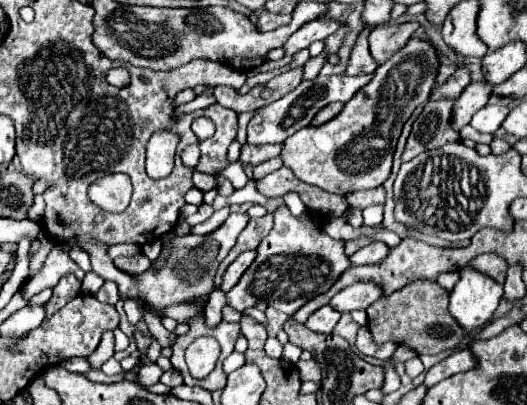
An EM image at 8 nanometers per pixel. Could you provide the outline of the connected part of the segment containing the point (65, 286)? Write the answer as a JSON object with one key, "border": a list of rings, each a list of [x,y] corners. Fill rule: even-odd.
{"border":[[[65,274],[59,284],[53,288],[53,296],[51,300],[45,304],[45,310],[47,310],[47,318],[51,314],[55,314],[55,310],[63,308],[71,298],[75,298],[75,294],[81,292],[81,282],[73,276],[73,274]]]}

